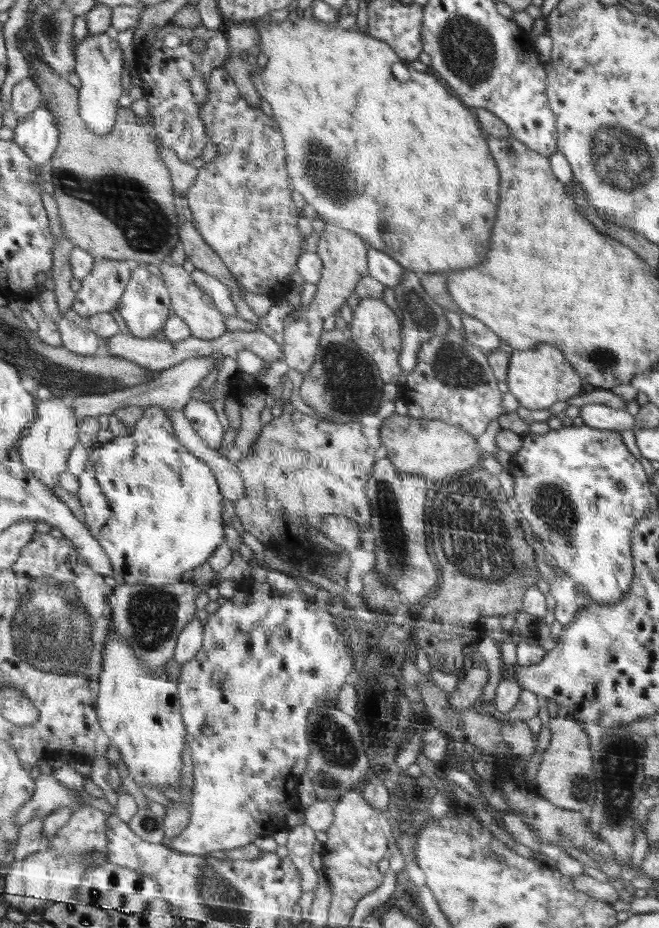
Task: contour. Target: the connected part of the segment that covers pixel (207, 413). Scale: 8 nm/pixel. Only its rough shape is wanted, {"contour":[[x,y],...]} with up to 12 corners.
{"contour":[[191,399],[184,412],[210,448],[226,428],[210,401]]}

